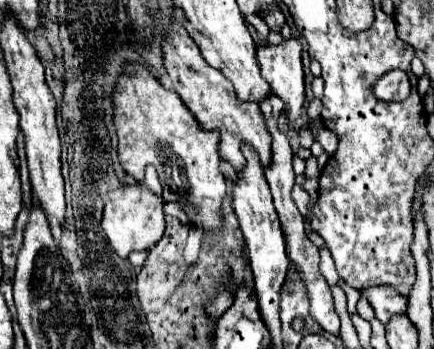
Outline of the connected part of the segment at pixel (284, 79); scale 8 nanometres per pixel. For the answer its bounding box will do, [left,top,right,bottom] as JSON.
[257,37,305,121]

